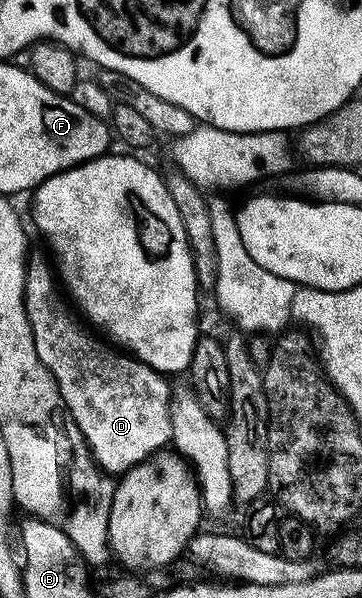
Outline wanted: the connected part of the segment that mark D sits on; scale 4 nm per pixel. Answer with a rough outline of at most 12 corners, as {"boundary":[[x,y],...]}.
{"boundary":[[28,261],[37,356],[112,476],[171,442],[173,386]]}

